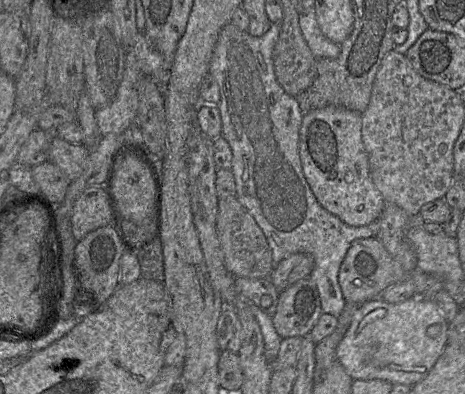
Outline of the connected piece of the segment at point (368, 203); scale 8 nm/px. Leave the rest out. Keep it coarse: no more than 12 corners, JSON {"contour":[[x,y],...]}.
{"contour":[[362,114],[303,115],[299,155],[319,204],[352,227],[385,200]]}

